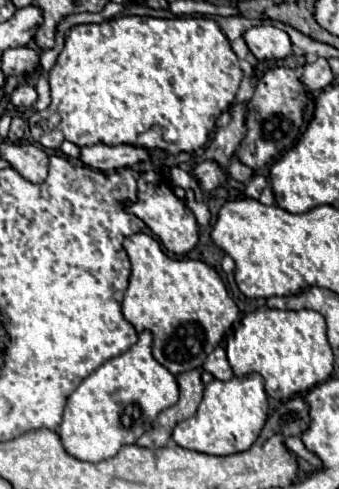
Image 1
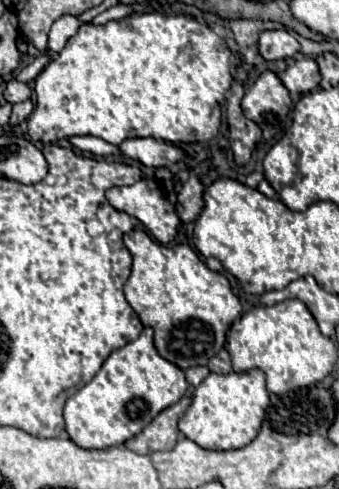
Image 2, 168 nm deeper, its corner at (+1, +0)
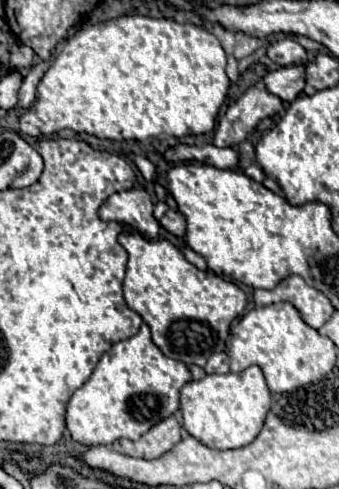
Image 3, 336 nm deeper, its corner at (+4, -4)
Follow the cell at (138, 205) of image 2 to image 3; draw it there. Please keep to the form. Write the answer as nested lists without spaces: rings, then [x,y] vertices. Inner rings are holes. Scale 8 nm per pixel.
[[[127,190],[109,196],[99,208],[99,218],[129,224],[147,238],[157,238],[161,228],[153,218],[153,202],[145,190]]]

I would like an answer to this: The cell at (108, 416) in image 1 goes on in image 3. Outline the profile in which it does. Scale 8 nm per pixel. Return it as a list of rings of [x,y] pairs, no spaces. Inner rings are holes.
[[[143,324],[139,332],[127,340],[117,342],[109,352],[105,352],[95,366],[91,378],[75,390],[67,404],[67,428],[71,438],[85,446],[107,446],[115,440],[141,438],[151,426],[159,424],[163,418],[169,418],[179,410],[179,390],[191,380],[189,368],[173,358],[167,358],[151,340],[149,326]]]

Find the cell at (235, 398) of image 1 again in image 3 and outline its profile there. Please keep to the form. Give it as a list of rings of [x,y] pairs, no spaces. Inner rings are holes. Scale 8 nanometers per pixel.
[[[249,366],[241,374],[207,374],[205,378],[191,380],[181,388],[185,430],[215,450],[229,450],[251,444],[261,432],[269,408],[271,392],[259,366]]]

